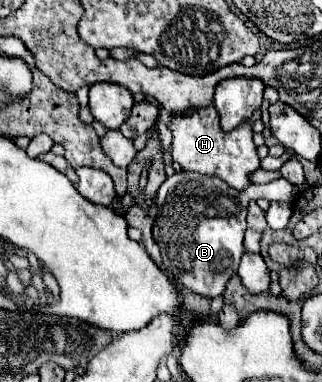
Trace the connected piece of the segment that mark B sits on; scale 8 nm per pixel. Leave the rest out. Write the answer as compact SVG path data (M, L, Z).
M177 172L169 176L155 198L155 224L153 238L161 248L163 264L179 284L195 294L217 298L225 292L225 284L237 272L243 256L243 234L247 228L247 204L249 200L289 200L289 182L285 178L253 184L243 192L237 192L221 178L205 176L199 172Z

